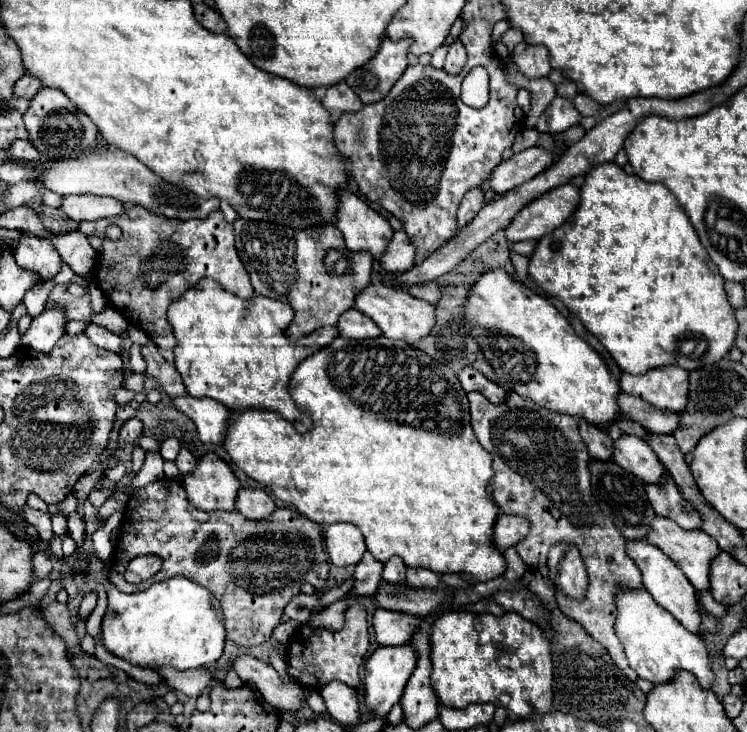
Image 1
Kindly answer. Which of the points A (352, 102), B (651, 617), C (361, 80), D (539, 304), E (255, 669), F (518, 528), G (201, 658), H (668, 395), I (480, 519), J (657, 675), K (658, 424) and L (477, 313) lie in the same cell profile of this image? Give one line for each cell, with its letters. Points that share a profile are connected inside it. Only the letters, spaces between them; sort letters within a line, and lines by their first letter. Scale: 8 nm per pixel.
A
B J
C
D L
E
F
G
H
I
K

